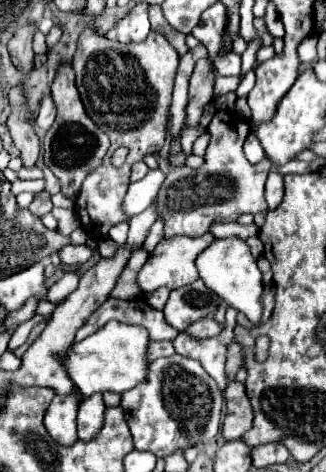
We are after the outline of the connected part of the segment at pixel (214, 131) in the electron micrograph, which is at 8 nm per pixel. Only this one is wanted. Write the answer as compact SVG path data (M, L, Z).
M220 110L214 114L208 132L212 138L204 154L206 162L198 170L174 168L168 158L158 156L158 168L164 172L164 182L158 192L158 210L166 222L166 238L202 236L214 222L236 222L242 214L268 210L264 200L264 184L270 172L270 162L262 160L260 164L250 164L244 158L242 148L234 146L244 144L250 132L248 122L244 122L236 112Z

